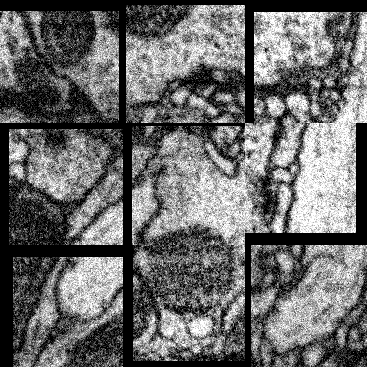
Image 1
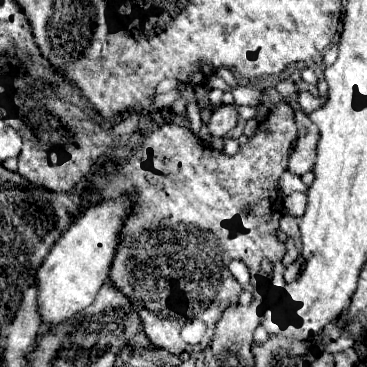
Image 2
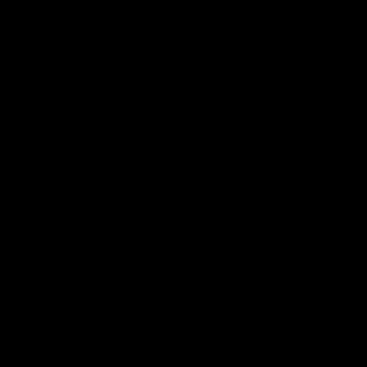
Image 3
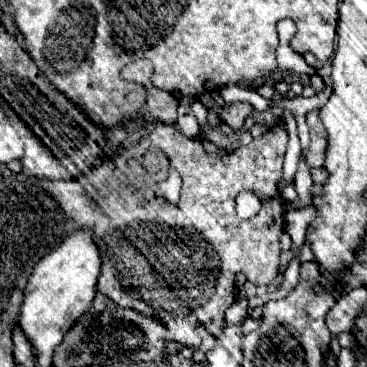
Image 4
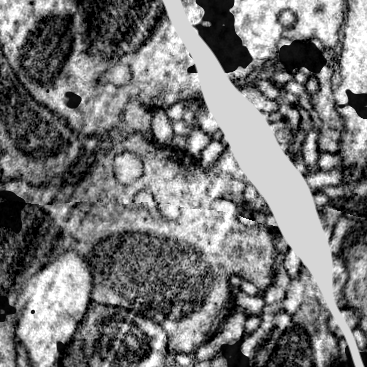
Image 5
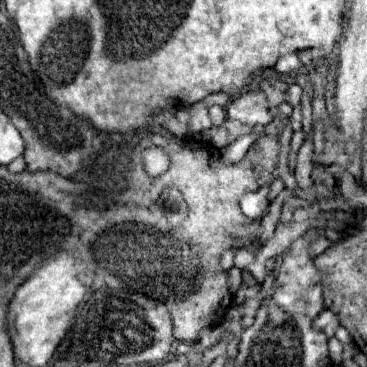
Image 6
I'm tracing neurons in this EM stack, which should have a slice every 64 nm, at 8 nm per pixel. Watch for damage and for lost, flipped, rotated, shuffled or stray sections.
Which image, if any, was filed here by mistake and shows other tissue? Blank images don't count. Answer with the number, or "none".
none

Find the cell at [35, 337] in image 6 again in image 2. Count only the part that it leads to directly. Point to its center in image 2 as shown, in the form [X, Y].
[68, 279]

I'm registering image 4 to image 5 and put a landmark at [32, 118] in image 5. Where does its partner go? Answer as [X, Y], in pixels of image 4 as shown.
[53, 115]

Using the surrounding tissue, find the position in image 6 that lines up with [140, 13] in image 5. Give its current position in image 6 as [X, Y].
[160, 10]

